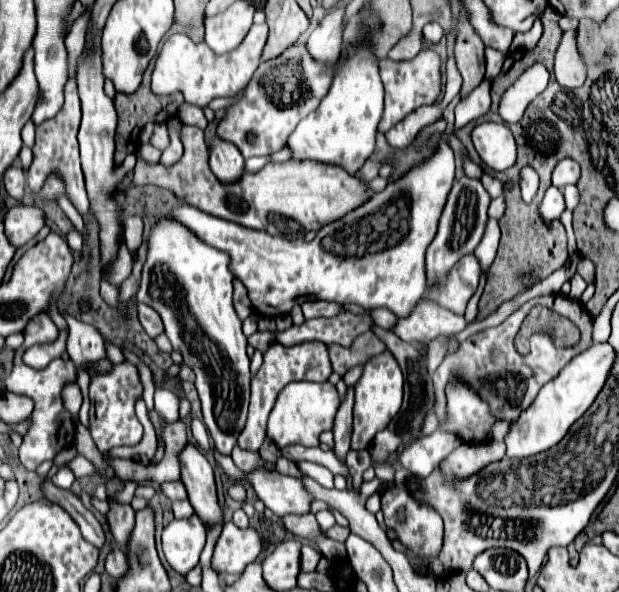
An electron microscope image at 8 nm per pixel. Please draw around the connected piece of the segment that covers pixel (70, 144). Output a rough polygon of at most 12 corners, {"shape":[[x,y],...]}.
{"shape":[[76,76],[66,102],[36,126],[28,188],[56,174],[80,214],[88,212],[78,156]]}

